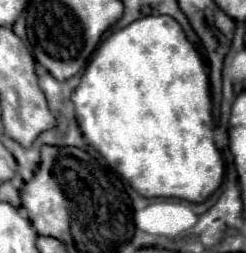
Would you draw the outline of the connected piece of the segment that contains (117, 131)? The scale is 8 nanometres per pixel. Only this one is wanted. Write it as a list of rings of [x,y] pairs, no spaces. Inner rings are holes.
[[[145,16],[103,40],[85,68],[79,88],[71,94],[71,102],[85,142],[93,146],[137,194],[145,198],[179,198],[199,204],[219,188],[223,160],[213,142],[207,68],[175,18]]]

